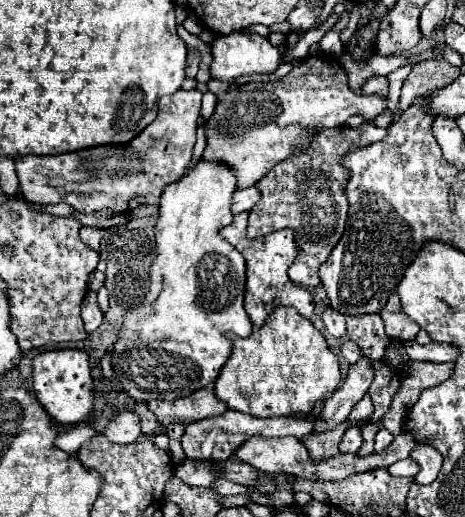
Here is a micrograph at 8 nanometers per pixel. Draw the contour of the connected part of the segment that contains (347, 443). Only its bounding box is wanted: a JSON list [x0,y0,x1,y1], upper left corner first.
[338,426,362,454]

